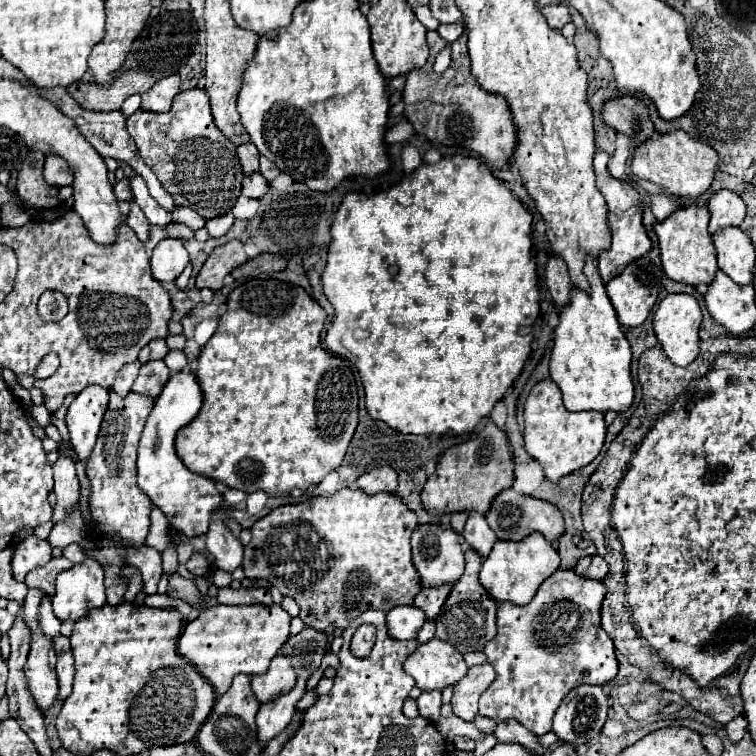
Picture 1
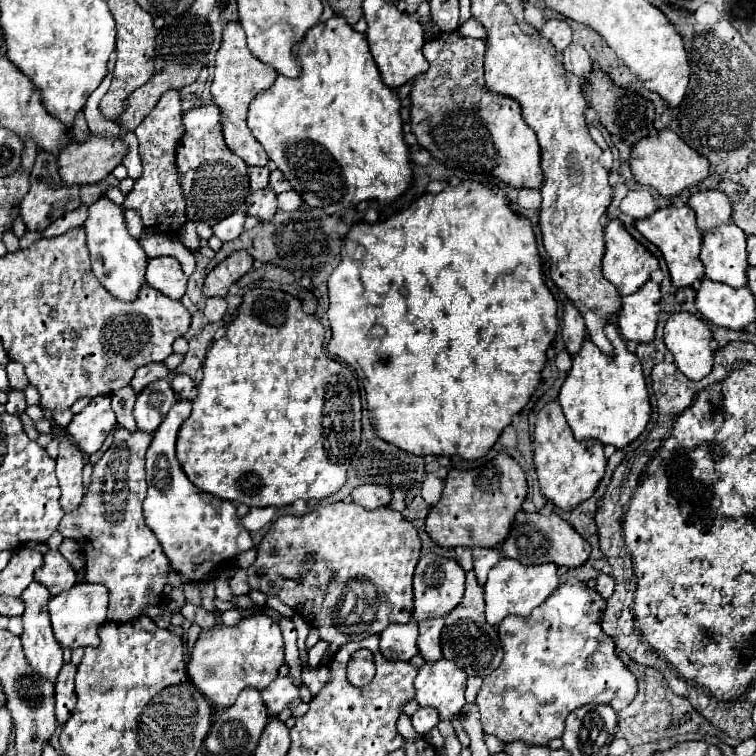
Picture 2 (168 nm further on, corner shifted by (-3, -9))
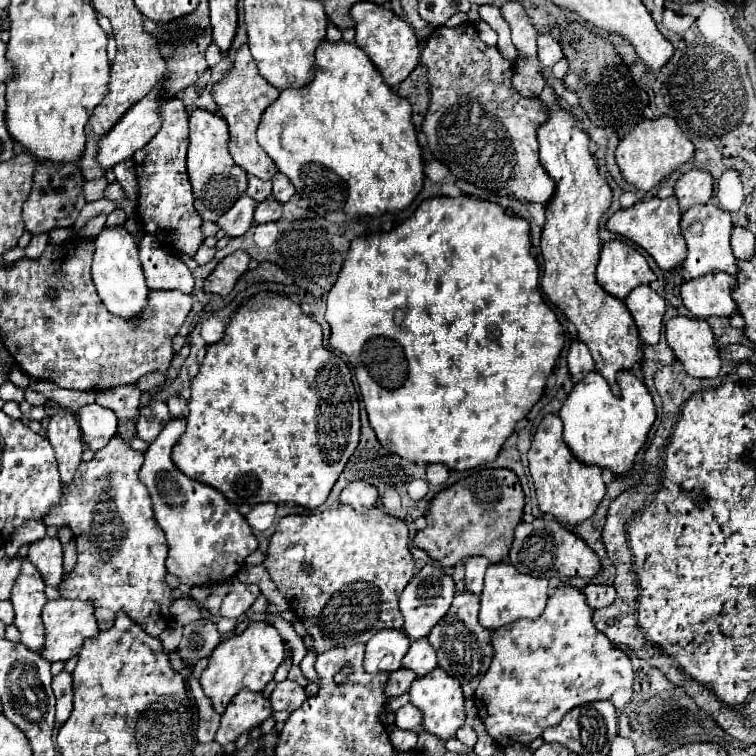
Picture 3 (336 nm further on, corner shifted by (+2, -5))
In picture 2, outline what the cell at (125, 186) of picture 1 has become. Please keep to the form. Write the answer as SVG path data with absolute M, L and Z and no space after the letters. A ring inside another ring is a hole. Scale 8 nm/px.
M169 90L161 96L161 102L153 108L153 114L145 118L135 134L139 140L139 158L143 162L143 174L139 180L135 180L133 190L125 196L123 208L125 210L137 210L141 214L141 220L145 226L153 226L163 230L165 234L175 234L179 226L187 220L185 218L185 198L181 194L181 186L175 172L175 146L185 132L181 124L181 100L177 90Z

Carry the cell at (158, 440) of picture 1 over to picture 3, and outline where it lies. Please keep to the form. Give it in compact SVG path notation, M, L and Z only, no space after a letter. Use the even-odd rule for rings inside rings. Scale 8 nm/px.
M174 418L164 426L160 436L150 444L146 452L144 466L140 470L140 480L150 490L154 518L168 540L168 572L178 576L180 582L188 586L218 584L238 574L246 556L258 550L258 540L252 528L248 526L246 518L236 508L232 508L232 504L216 488L202 482L194 482L174 466L170 452L184 434L184 430L184 418Z

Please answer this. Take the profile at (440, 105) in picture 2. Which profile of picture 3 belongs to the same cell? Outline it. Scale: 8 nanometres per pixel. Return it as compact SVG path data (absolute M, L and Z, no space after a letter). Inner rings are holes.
M470 22L456 28L436 28L424 44L420 64L428 68L432 90L432 102L422 122L422 132L428 136L428 148L434 158L446 164L456 178L490 190L496 196L514 196L520 202L538 202L548 206L556 188L540 164L536 142L536 130L544 124L548 114L544 114L544 104L540 98L524 98L512 88L514 64L504 60L498 48L486 46L478 38L476 26Z

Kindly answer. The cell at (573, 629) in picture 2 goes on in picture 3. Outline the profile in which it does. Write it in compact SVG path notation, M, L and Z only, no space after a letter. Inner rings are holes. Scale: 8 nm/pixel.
M562 586L554 596L548 598L546 610L538 620L518 620L492 632L494 658L488 672L480 680L474 704L486 726L486 732L498 746L528 746L532 740L542 736L548 726L560 724L564 714L572 708L594 700L608 700L618 688L632 688L634 672L628 654L616 648L600 630L594 628L592 612L594 610L588 608L582 592L572 586Z

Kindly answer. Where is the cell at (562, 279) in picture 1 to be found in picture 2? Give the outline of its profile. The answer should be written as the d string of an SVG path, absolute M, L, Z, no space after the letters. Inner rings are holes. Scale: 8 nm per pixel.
M565 302L563 304L563 320L561 320L561 336L565 342L565 348L569 354L575 354L585 338L587 330L585 330L585 320L579 314L577 306L573 306L573 302Z

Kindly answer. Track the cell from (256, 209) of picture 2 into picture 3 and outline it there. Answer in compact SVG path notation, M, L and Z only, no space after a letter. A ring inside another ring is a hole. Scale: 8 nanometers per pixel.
M274 198L260 202L260 204L256 206L256 212L254 212L256 224L276 222L276 220L280 220L280 216L282 216L282 206L280 206L280 202L276 202Z

